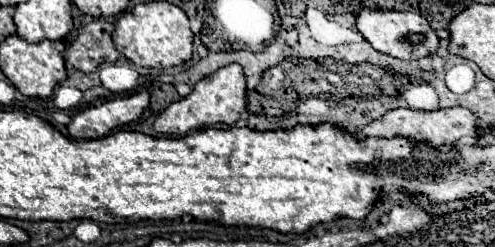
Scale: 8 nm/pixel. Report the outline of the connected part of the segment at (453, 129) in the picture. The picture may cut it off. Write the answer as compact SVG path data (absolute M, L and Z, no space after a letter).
M396 108L396 110L388 110L382 118L366 124L362 128L362 138L358 140L364 140L364 138L370 138L370 136L376 136L376 138L396 138L396 136L404 136L410 140L412 148L416 148L416 144L424 142L428 148L440 148L440 146L454 146L459 148L464 145L476 144L476 138L478 138L478 132L476 132L476 118L470 110L466 108L440 108L440 110L410 110L410 108Z

